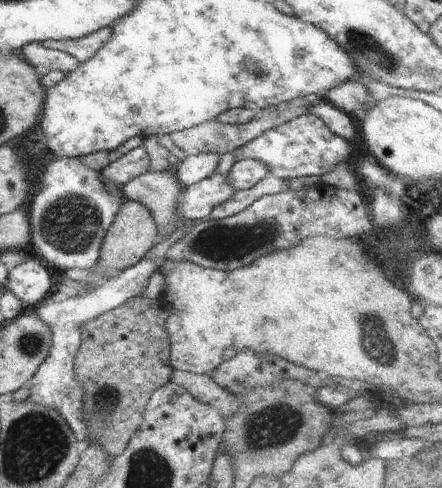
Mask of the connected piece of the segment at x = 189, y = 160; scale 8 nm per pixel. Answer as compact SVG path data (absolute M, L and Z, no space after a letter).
M216 153L187 155L179 162L178 167L174 168L177 181L182 187L187 187L207 179L217 169L220 156Z

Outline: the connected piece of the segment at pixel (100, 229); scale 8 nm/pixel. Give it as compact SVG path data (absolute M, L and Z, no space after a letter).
M55 157L45 167L38 181L40 188L30 204L30 250L36 254L37 259L48 266L60 268L64 273L70 268L93 270L101 257L101 245L107 228L115 219L126 196L118 187L105 183L100 170L88 167L79 157Z

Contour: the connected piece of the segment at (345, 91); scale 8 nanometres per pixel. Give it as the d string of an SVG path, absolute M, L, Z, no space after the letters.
M362 80L350 81L337 86L335 89L330 89L324 98L341 108L345 113L357 118L361 116L368 104L376 102L370 97L365 82Z

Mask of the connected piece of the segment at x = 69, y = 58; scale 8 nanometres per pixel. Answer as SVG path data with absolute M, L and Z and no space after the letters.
M42 43L24 45L21 49L17 49L15 53L35 68L35 73L40 80L50 71L71 73L79 64L78 59L71 54L48 48Z

